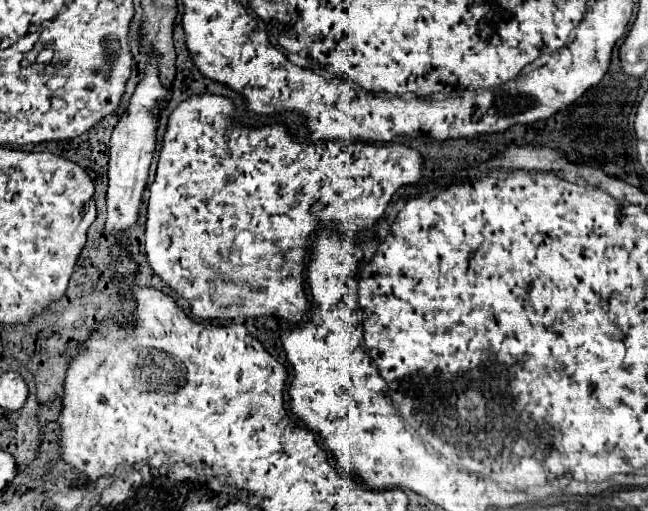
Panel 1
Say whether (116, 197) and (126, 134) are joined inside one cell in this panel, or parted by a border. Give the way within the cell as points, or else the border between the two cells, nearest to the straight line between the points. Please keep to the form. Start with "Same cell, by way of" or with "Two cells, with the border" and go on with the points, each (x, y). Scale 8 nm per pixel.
Same cell, by way of (112, 166)

